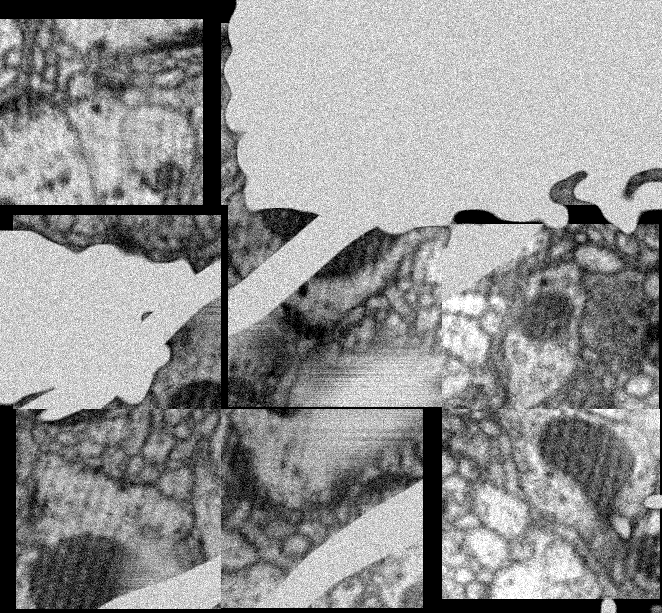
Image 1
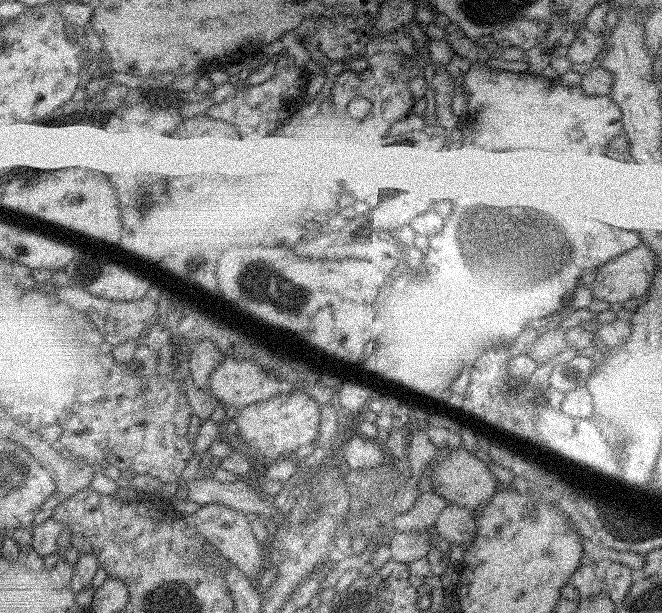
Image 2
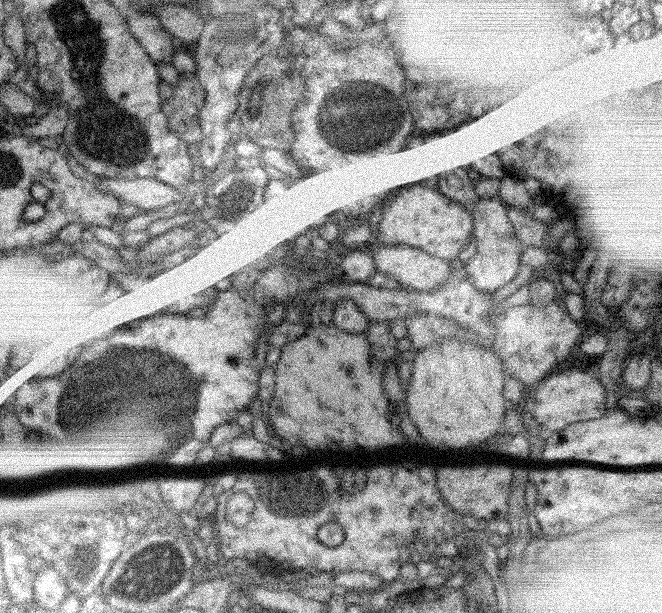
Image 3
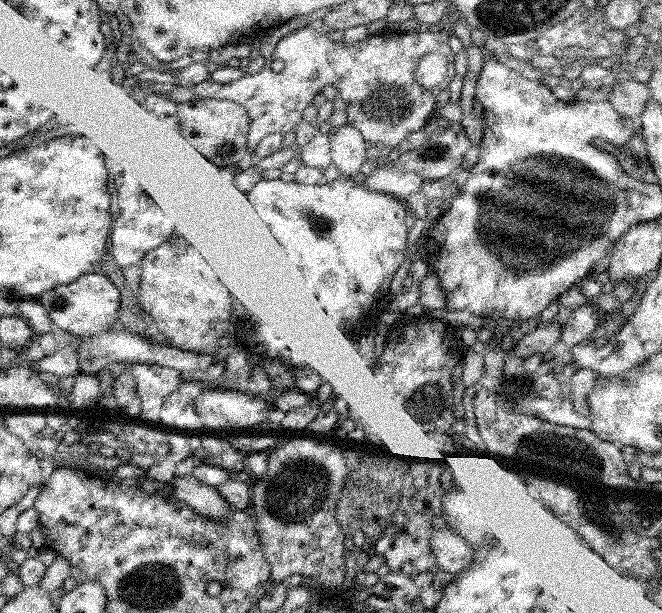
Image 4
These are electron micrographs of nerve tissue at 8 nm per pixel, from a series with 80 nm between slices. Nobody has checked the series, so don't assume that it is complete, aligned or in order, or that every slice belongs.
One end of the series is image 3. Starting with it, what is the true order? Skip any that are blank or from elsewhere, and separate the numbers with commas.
3, 4, 1, 2

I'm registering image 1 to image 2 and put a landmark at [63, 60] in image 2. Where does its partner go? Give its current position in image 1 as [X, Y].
[5, 39]

